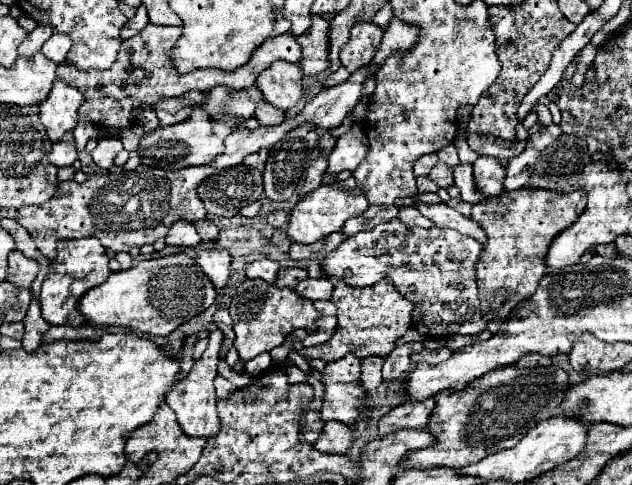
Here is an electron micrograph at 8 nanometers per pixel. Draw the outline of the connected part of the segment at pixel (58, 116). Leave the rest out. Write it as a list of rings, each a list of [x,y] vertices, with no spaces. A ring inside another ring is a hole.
[[[60,80],[54,82],[52,94],[48,94],[48,100],[40,104],[40,114],[38,114],[52,142],[60,142],[64,134],[76,128],[78,108],[82,106],[82,102],[84,96],[80,94],[80,90]]]

